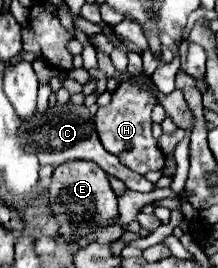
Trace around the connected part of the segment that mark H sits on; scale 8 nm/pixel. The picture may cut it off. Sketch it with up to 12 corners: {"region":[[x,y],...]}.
{"region":[[121,82],[93,124],[103,148],[137,174],[163,170],[151,134],[157,98]]}

